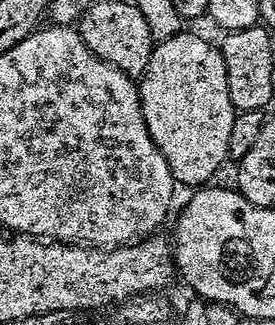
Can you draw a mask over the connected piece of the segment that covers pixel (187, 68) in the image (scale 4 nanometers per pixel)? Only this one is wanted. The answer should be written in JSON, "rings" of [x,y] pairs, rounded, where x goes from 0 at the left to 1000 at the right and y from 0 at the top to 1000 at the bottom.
{"rings":[[[640,111],[618,123],[575,132],[556,151],[556,175],[542,182],[542,200],[527,218],[527,231],[505,258],[513,286],[516,351],[527,357],[527,385],[542,394],[549,425],[567,437],[571,458],[600,480],[600,492],[615,502],[615,520],[629,529],[633,557],[647,569],[658,566],[716,566],[702,572],[745,572],[764,563],[760,554],[804,514],[818,505],[818,489],[833,480],[833,452],[847,443],[847,391],[862,382],[869,348],[840,314],[840,289],[833,286],[833,255],[825,252],[825,203],[804,169],[778,175],[782,197],[753,185],[749,172],[673,111]]]}

